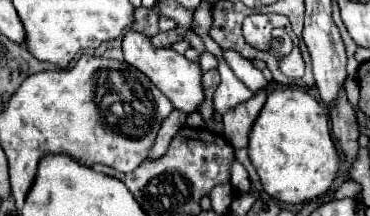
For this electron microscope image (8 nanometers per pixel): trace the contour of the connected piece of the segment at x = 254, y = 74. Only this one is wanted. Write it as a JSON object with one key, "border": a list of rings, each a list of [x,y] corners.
{"border":[[[223,50],[223,60],[229,64],[229,68],[235,72],[235,76],[253,92],[257,92],[259,88],[267,86],[265,76],[261,74],[259,68],[253,66],[251,60],[243,58],[241,54],[237,54],[235,50]]]}

